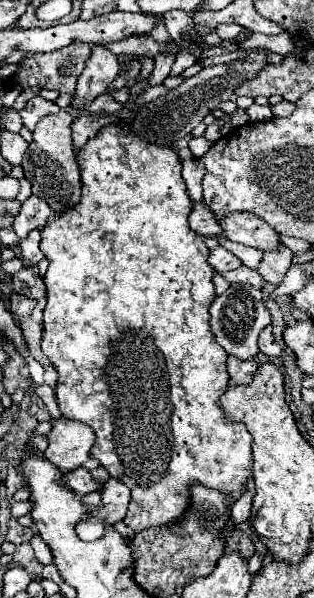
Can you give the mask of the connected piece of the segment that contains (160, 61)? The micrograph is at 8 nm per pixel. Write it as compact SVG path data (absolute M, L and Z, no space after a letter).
M156 55L154 57L154 71L152 71L150 79L148 79L150 85L162 83L168 77L168 73L170 73L172 63L174 63L174 57L172 55Z

